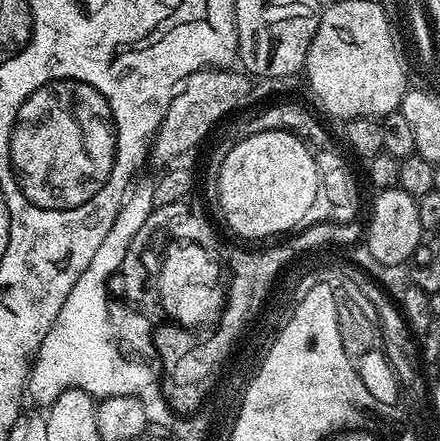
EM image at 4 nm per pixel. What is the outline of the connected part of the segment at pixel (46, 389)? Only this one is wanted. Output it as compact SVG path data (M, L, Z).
M97 254L86 266L88 276L78 278L80 292L72 292L58 310L58 318L50 326L44 344L50 346L57 340L57 356L48 356L47 347L41 346L30 365L26 385L30 396L41 406L53 404L60 392L67 388L81 388L94 398L114 395L139 397L145 386L157 379L155 367L144 368L144 364L132 364L132 360L120 360L116 344L112 344L112 324L108 324L108 308L104 308L104 295L110 291L108 279L115 277L122 266L122 255Z

